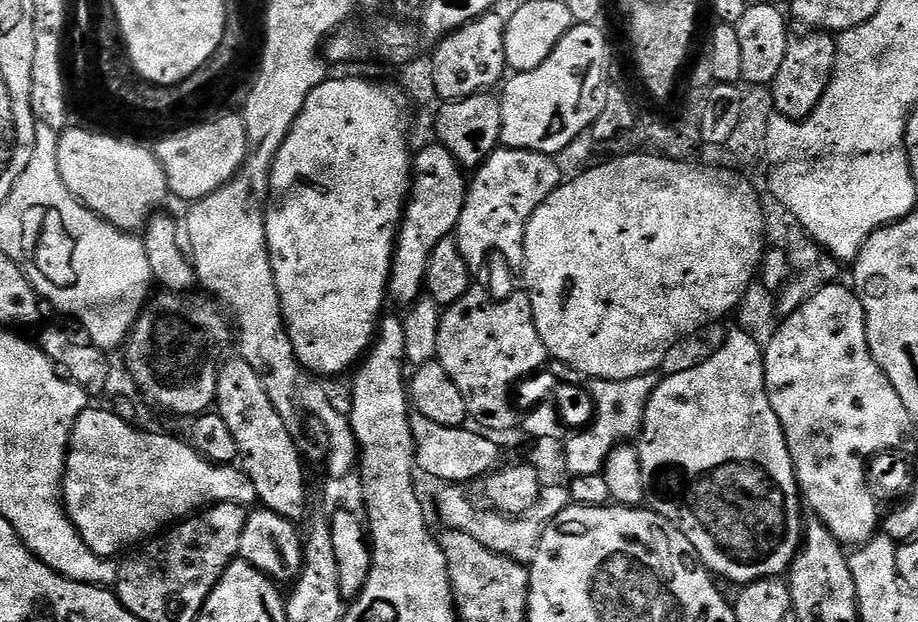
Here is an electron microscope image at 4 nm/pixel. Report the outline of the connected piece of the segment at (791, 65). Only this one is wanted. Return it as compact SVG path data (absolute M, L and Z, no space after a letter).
M815 30L805 31L789 43L786 58L782 58L782 67L778 70L778 78L770 85L772 90L772 106L777 116L785 116L791 120L805 120L822 102L822 94L832 81L832 71L836 65L837 37L827 32Z

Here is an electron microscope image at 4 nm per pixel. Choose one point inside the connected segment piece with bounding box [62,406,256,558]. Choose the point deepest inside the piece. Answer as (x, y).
(121, 487)

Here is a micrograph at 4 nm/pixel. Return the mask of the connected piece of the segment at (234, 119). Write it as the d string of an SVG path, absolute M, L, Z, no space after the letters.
M224 114L209 124L200 124L197 128L188 126L173 132L173 136L168 136L160 145L155 145L154 151L168 179L169 193L180 200L195 202L214 194L214 190L226 186L236 177L237 170L244 165L244 159L248 157L248 129L239 115Z

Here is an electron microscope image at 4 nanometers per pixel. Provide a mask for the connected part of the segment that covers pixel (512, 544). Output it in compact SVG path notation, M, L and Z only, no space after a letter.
M448 486L443 490L445 492L440 496L440 520L444 523L445 529L470 534L470 538L478 538L482 546L508 556L511 560L517 560L525 566L531 565L532 559L536 557L536 543L542 538L546 525L549 522L555 522L558 514L562 514L562 510L570 504L570 492L567 487L548 488L544 486L540 490L538 511L535 514L513 518L495 510L479 512L475 502L464 493L463 487Z

